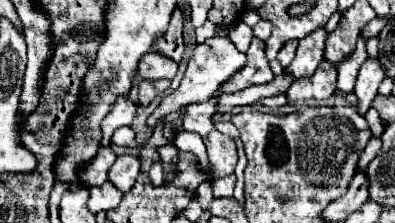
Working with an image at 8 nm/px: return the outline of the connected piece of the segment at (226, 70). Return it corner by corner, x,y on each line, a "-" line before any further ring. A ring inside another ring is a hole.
219,32
217,36
205,40
203,44
197,44
195,50
193,50
193,56
191,56
191,60
189,60
189,68
187,68
187,72
185,72
185,78
183,78
181,86
179,86
171,96
165,96
165,98
163,98
163,102
159,104
159,108
147,118
147,126
149,126
149,128
155,128
155,124
157,124
163,116
185,108
185,104
209,100
209,98
217,92
217,88
221,88
221,84
223,84
225,80
229,80
229,76
233,76
233,72
237,72
237,70
243,68
245,60
247,60
245,54
241,54
237,48
233,48
233,44
227,40
225,32

